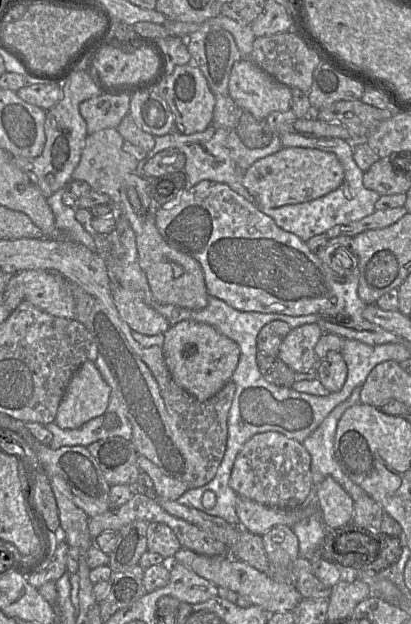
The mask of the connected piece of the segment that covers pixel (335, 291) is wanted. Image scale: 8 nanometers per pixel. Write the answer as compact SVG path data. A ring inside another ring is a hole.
M204 180L192 188L185 188L169 206L160 207L156 212L156 227L165 240L172 248L187 254L194 258L203 270L205 285L209 297L215 297L224 301L229 306L243 312L260 312L260 313L276 313L288 316L304 316L309 314L323 314L328 319L325 320L361 320L363 310L367 306L358 295L359 275L358 259L353 259L354 268L352 275L342 277L338 272L332 269L329 273L323 266L319 257L312 253L298 236L293 233L281 229L275 221L261 212L254 204L243 198L241 195L234 192L228 185L217 183L214 181Z

